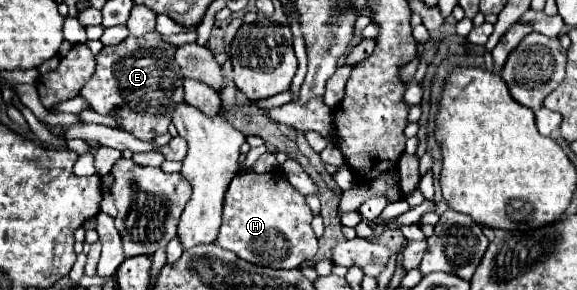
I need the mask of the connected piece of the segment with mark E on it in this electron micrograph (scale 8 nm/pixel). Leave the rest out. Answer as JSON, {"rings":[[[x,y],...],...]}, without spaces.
{"rings":[[[149,31],[143,37],[129,37],[119,45],[103,47],[95,59],[97,71],[81,89],[91,109],[111,115],[141,141],[153,141],[153,137],[167,133],[175,105],[183,101],[183,75],[177,63],[173,63],[173,45],[161,41],[157,31]]]}

